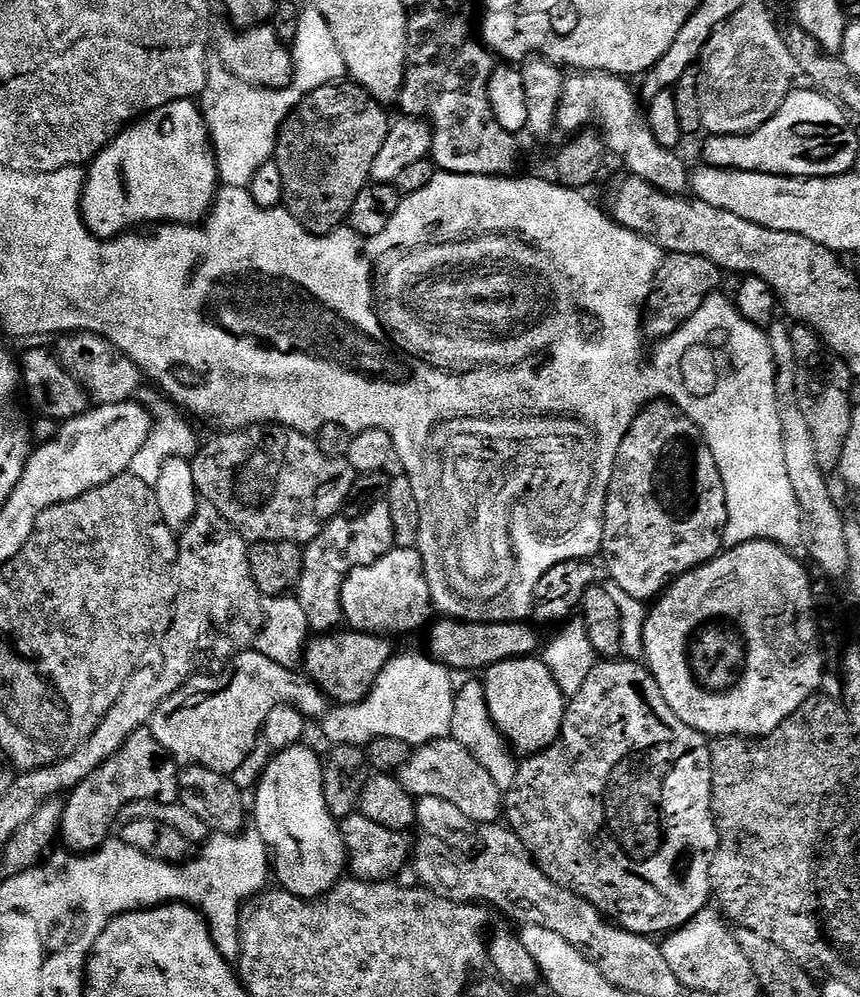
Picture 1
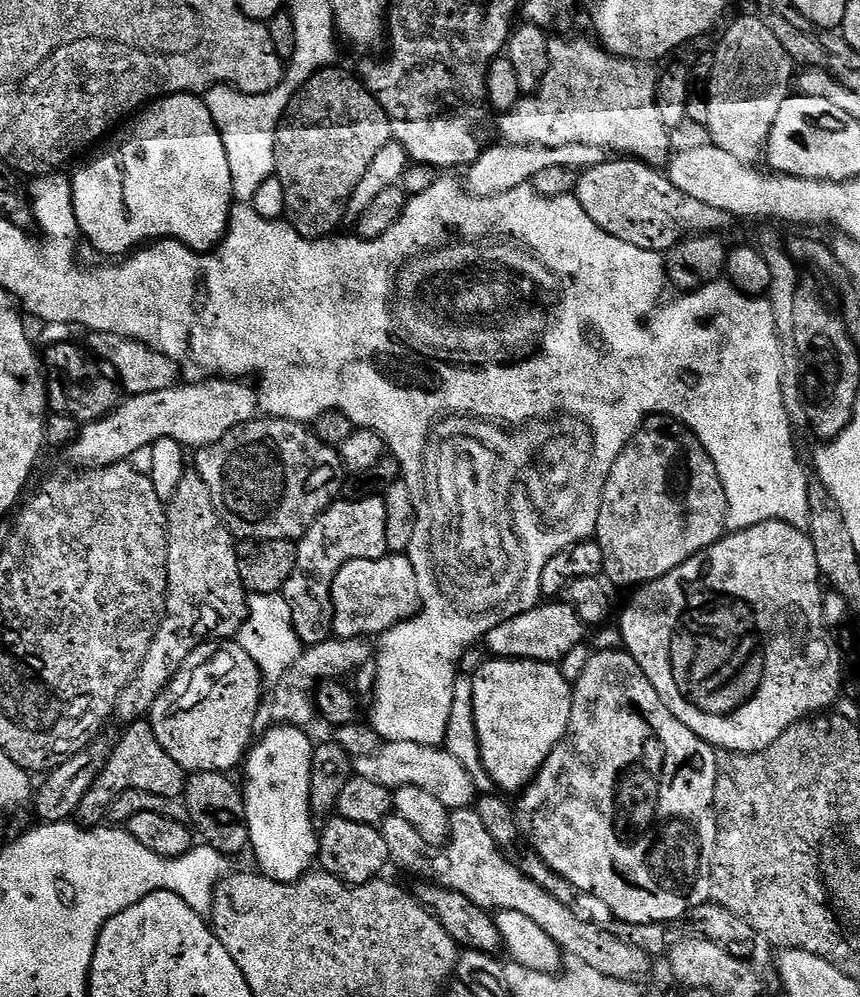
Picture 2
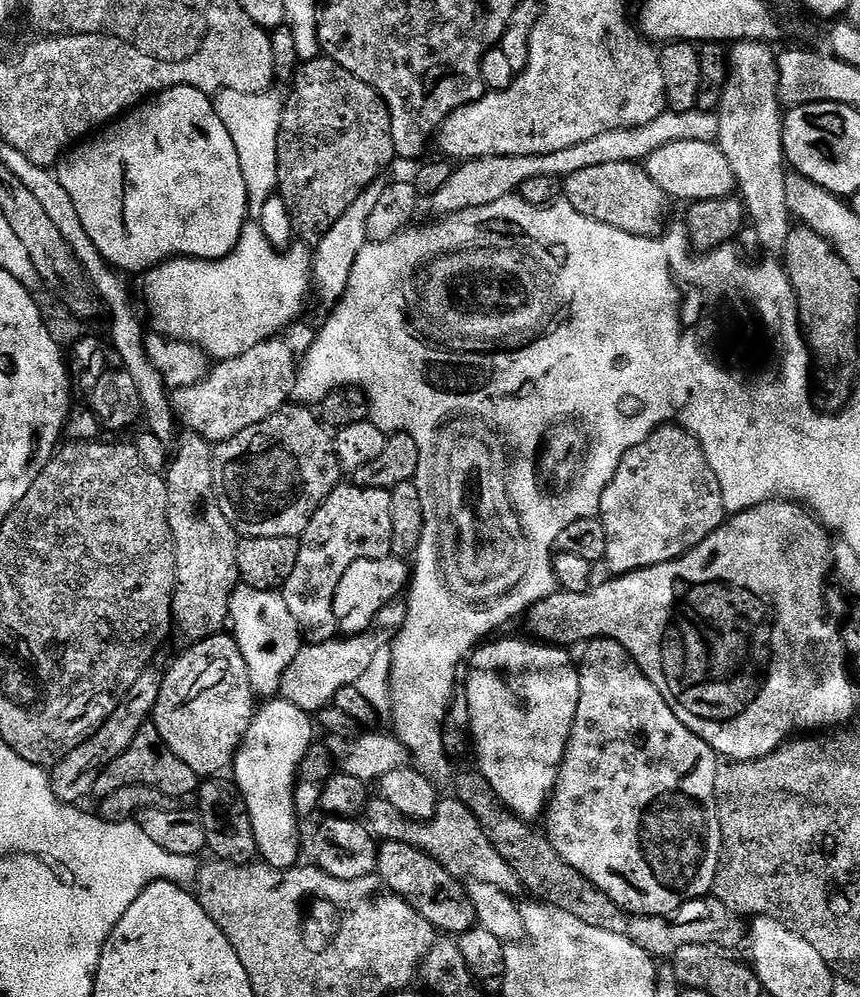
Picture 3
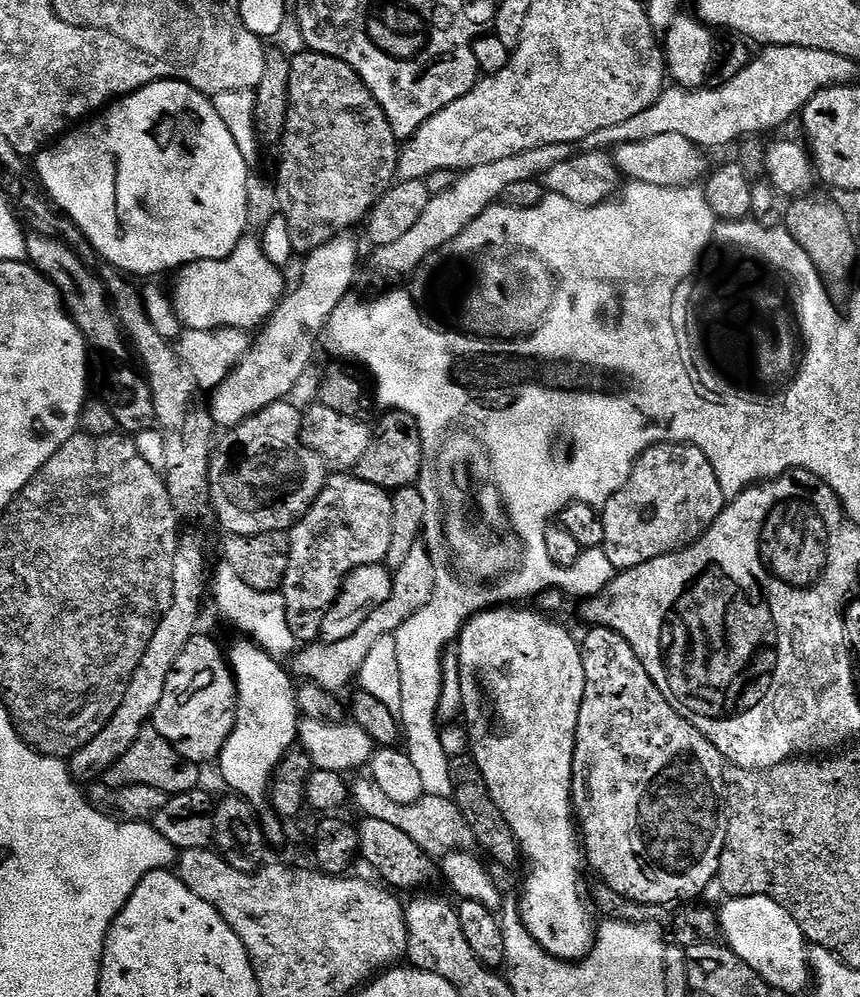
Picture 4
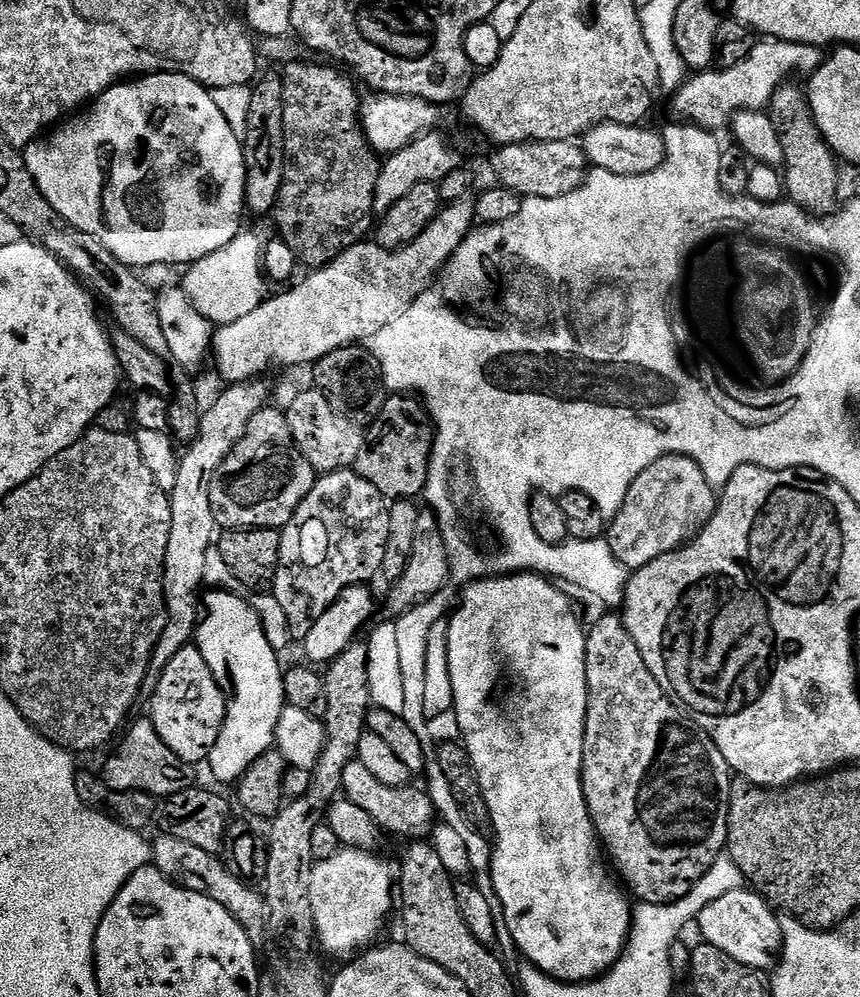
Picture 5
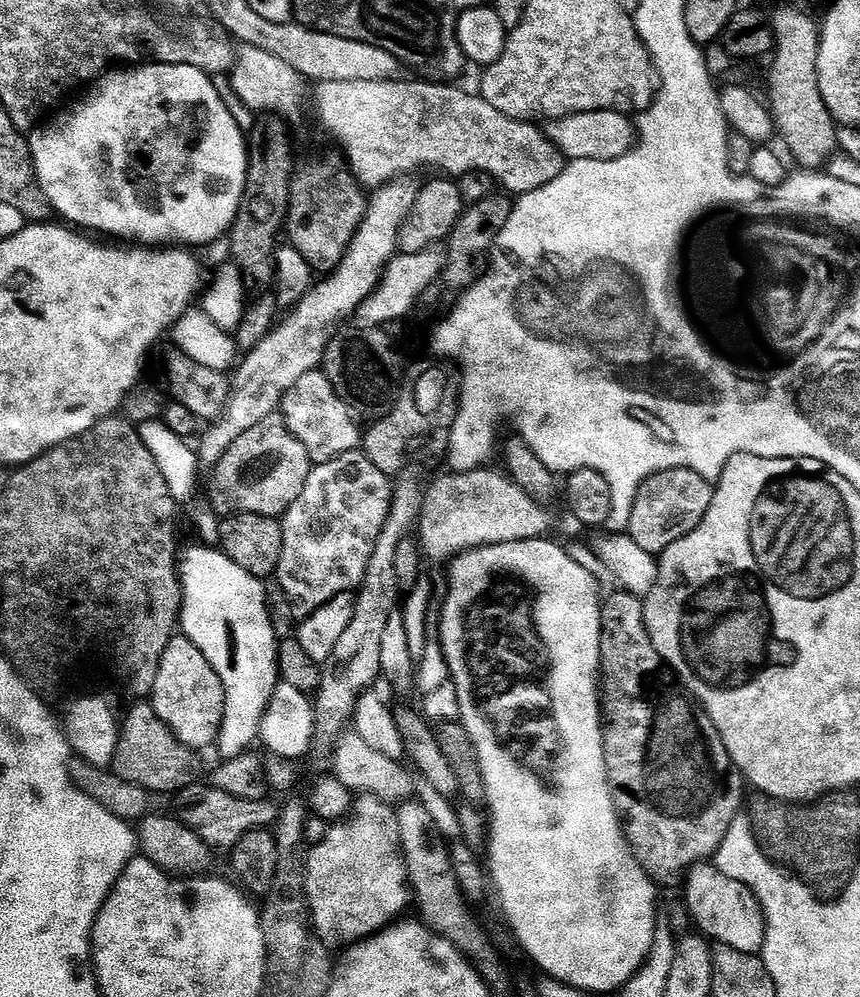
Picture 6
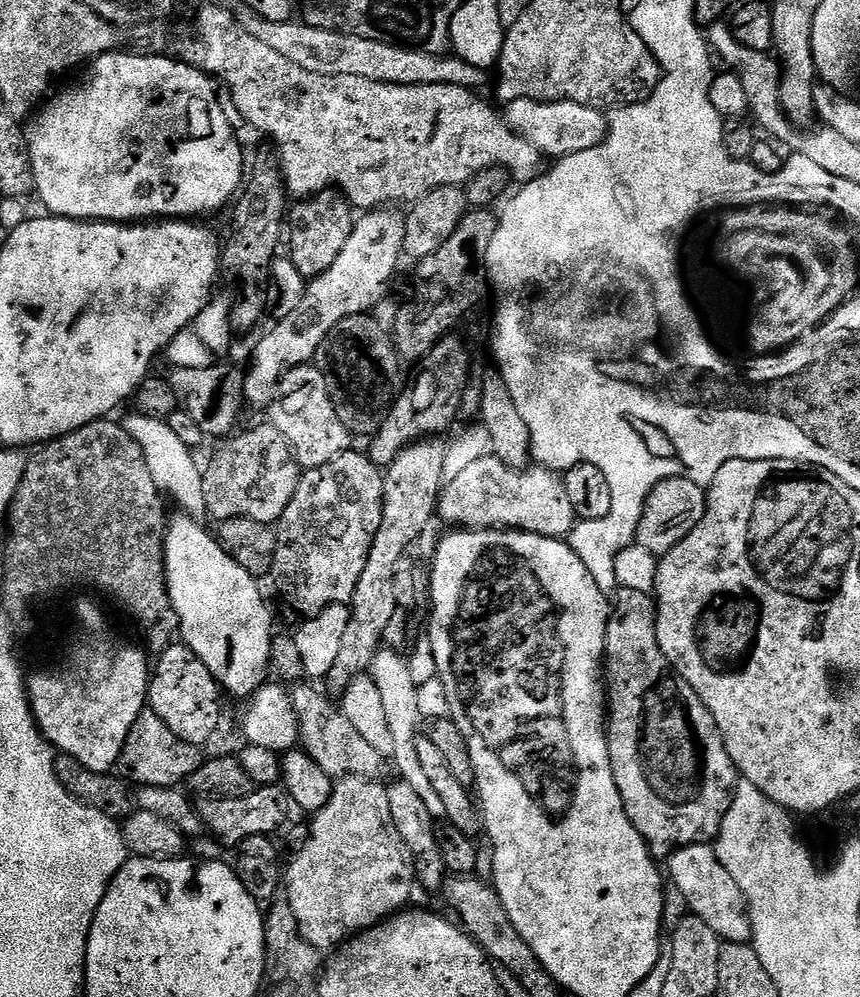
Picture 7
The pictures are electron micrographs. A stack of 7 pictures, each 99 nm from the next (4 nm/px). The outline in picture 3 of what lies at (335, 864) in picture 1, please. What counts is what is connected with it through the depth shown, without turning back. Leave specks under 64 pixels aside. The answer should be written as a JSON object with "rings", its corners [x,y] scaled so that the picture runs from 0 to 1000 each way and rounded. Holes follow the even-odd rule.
{"rings":[[[328,700],[313,701],[301,707],[300,713],[293,719],[291,732],[286,732],[279,751],[274,754],[273,763],[267,771],[272,776],[274,791],[281,796],[286,804],[286,812],[291,816],[291,824],[295,828],[295,841],[301,862],[315,871],[345,870],[349,859],[349,826],[342,808],[342,787],[344,786],[344,773],[349,771],[351,760],[356,752],[360,752],[365,745],[365,722],[359,715],[347,712],[340,704]]]}

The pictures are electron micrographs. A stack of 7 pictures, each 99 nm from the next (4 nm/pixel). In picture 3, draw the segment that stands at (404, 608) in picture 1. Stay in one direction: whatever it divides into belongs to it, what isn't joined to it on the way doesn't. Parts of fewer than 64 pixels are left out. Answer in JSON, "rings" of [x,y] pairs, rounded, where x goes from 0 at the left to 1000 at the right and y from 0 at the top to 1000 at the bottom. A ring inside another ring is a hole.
{"rings":[[[450,558],[443,562],[417,562],[398,576],[388,596],[388,620],[392,631],[400,638],[415,638],[437,626],[437,618],[476,589],[477,570],[469,561]],[[470,590],[470,591],[469,591]],[[465,593],[467,593],[465,595]]]}

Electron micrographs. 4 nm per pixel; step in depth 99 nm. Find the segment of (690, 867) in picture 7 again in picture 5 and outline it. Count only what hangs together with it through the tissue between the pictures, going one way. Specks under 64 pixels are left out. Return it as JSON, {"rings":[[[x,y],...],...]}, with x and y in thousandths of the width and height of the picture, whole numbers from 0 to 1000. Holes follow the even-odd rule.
{"rings":[[[863,889],[858,893],[840,897],[817,911],[809,927],[814,929],[817,946],[835,949],[835,953],[849,957],[851,961],[858,961],[858,965],[867,969],[893,973],[903,966],[909,950],[908,920],[898,916],[899,908],[883,894],[873,894],[869,895],[869,890]]]}

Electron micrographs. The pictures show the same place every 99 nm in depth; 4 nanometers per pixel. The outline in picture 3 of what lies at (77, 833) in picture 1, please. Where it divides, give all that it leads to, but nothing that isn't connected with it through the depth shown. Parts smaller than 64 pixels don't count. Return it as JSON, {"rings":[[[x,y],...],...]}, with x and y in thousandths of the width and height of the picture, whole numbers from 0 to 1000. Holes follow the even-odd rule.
{"rings":[[[173,724],[165,728],[165,732],[160,732],[160,737],[156,739],[156,744],[151,744],[147,756],[133,760],[133,764],[128,764],[123,772],[119,772],[119,780],[114,780],[107,798],[120,800],[133,796],[133,792],[142,792],[142,788],[164,786],[194,798],[201,798],[209,804],[213,803],[213,798],[227,799],[234,785],[234,779],[229,778],[226,772],[221,772],[221,768],[216,768],[216,764],[212,764],[212,760],[207,760],[207,756],[202,756],[198,748],[193,748],[188,736],[184,736],[180,725]]]}

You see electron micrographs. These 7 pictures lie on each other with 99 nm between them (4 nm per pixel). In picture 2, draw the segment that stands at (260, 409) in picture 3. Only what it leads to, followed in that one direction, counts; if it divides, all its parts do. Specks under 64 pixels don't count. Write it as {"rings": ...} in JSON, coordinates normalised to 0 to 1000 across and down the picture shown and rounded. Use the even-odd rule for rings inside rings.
{"rings":[[[252,379],[249,381],[235,381],[231,383],[209,383],[203,389],[184,391],[179,395],[160,395],[149,397],[138,408],[117,421],[110,421],[108,425],[97,426],[93,436],[86,444],[80,445],[77,456],[86,464],[98,469],[122,469],[129,465],[143,465],[152,462],[156,455],[166,449],[176,449],[188,438],[206,441],[215,450],[231,451],[263,439],[267,431],[281,427],[288,421],[297,421],[300,417],[300,393],[292,384],[279,379]]]}

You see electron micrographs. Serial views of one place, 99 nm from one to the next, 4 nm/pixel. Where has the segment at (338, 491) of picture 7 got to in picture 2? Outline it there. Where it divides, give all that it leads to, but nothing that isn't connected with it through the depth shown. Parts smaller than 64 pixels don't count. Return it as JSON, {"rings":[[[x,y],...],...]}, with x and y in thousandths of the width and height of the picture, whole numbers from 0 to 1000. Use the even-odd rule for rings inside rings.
{"rings":[[[424,497],[403,502],[397,499],[386,506],[360,528],[360,532],[349,539],[344,546],[344,567],[342,576],[333,584],[328,595],[337,612],[341,613],[342,632],[353,648],[373,646],[387,641],[386,625],[388,624],[388,608],[386,607],[386,589],[388,580],[393,580],[393,572],[402,568],[408,562],[442,562],[452,557],[451,545],[449,544],[449,508],[442,497]]]}

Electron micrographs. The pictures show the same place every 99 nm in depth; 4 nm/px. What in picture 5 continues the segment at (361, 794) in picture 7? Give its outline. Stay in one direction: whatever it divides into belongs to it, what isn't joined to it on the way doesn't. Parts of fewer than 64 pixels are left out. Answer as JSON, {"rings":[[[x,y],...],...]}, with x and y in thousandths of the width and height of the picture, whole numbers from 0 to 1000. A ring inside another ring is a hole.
{"rings":[[[400,849],[384,861],[363,868],[363,925],[367,928],[371,946],[386,955],[413,956],[429,948],[437,933],[455,917],[456,903],[458,907],[458,871],[437,855]]]}

